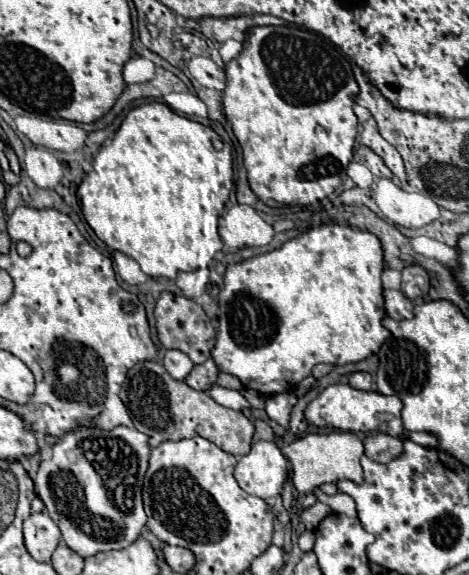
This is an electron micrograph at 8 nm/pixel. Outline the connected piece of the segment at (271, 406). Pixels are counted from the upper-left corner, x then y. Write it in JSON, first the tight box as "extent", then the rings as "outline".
{"extent":[266,393,296,429],"outline":[[[280,393],[280,395],[266,397],[266,413],[278,425],[288,429],[290,411],[292,411],[294,403],[296,403],[296,395],[294,393]]]}

